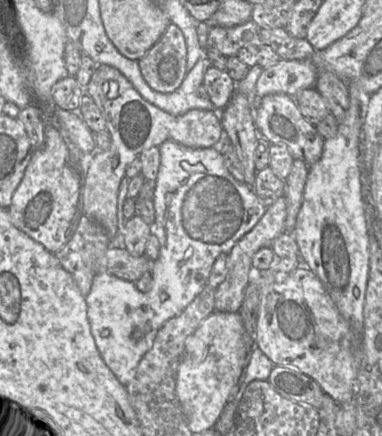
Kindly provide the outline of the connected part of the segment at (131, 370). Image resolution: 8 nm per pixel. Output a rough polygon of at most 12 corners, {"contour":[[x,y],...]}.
{"contour":[[168,139],[151,289],[97,273],[85,298],[123,386],[160,327],[267,209],[217,147]]}

